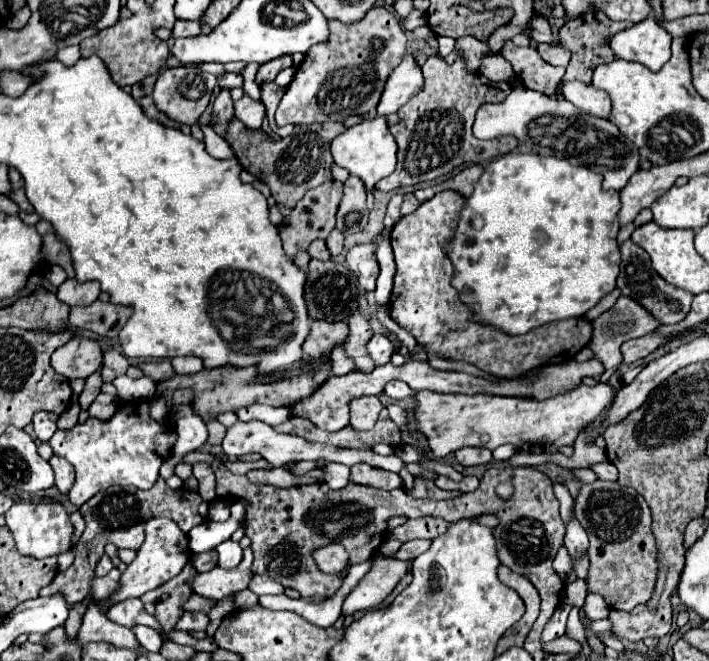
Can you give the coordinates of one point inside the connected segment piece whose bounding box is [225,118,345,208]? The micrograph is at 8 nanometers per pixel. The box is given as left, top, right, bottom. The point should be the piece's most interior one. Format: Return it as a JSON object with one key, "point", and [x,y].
{"point":[298,163]}

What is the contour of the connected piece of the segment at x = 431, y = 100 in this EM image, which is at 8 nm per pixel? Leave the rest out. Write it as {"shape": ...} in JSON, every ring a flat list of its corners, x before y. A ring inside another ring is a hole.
{"shape":[[457,52,453,64,447,64,441,56,429,56,429,60,423,64,423,76,425,88,397,112,399,124,391,126,391,134,395,136,399,152,395,172,377,184,377,188,383,192,401,186,415,186,419,182,433,182,453,172,461,164,471,162,473,148,477,146,485,154,485,162,509,154,517,146,517,140,511,136,479,142,471,134,475,110,479,104,503,100,511,92,509,82,491,82,479,72,469,72,463,60,463,52]]}

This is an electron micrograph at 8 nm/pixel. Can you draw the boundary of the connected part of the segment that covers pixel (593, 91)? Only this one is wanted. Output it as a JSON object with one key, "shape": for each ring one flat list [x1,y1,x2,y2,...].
{"shape":[[567,82,563,86,561,94,569,102,573,102,581,112,587,112,597,118,609,118,609,114,611,114,609,96,595,86,587,86,583,82]]}

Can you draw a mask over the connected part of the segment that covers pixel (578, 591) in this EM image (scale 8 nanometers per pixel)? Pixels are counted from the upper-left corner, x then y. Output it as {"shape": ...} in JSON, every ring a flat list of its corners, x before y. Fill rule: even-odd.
{"shape":[[577,578,575,582,567,584,565,586,565,592,563,592,563,602,569,604,569,606,577,606,581,608,583,606,583,600,587,596,587,590,585,590,585,582,581,578]]}

